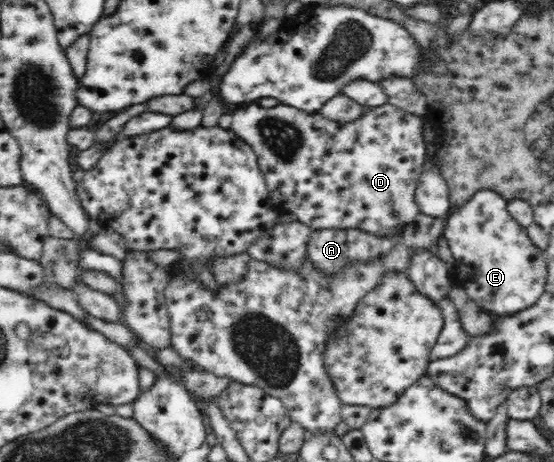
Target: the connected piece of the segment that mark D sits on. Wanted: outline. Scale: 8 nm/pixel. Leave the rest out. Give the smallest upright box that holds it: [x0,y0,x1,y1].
[230,102,427,240]

